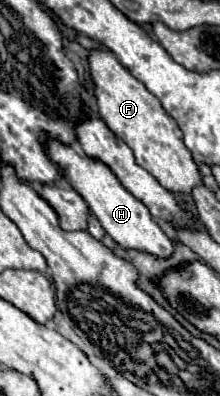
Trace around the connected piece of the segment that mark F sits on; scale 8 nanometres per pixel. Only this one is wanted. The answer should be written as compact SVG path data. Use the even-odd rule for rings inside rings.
M91 50L89 56L91 76L95 82L95 98L99 114L109 130L115 132L135 154L135 162L153 174L163 188L173 194L191 194L195 186L203 184L201 172L193 162L191 152L183 144L183 134L177 122L165 112L159 98L153 96L143 82L131 76L131 72L115 58L113 52Z

